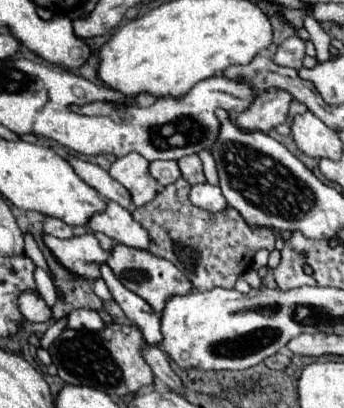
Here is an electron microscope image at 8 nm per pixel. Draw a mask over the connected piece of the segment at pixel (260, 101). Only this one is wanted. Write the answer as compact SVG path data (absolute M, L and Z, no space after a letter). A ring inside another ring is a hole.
M266 91L258 95L252 105L236 117L238 127L244 131L270 131L286 123L292 95L288 91Z

